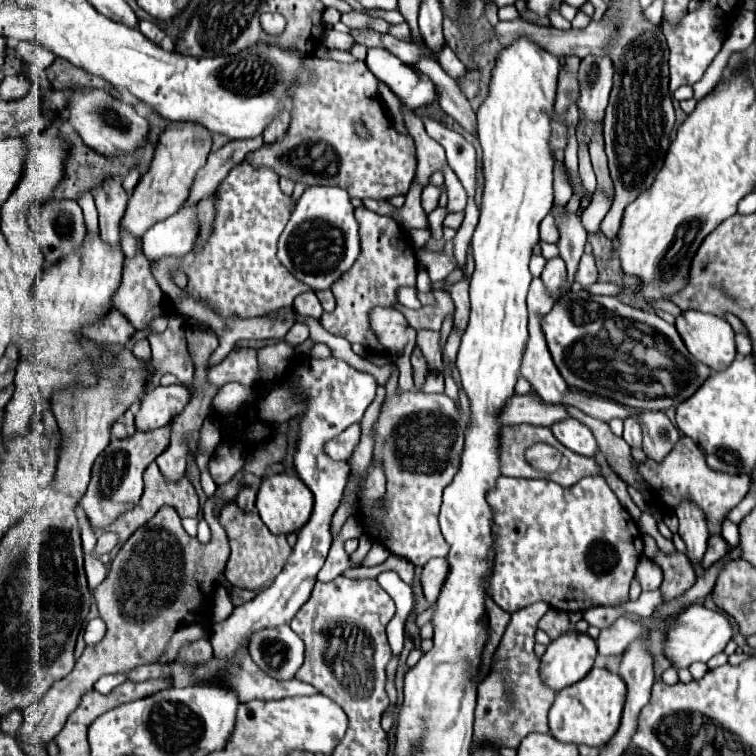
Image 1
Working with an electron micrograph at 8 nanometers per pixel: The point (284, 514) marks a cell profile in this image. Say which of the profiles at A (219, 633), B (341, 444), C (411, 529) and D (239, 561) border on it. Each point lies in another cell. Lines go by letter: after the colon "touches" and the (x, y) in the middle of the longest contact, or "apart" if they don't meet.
A: touches (312, 495)
B: apart
C: apart
D: touches (268, 527)

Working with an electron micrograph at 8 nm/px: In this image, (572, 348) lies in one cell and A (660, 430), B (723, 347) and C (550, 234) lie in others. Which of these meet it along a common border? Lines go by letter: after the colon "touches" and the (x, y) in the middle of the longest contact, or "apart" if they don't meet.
A: touches (650, 410)
B: touches (689, 351)
C: apart

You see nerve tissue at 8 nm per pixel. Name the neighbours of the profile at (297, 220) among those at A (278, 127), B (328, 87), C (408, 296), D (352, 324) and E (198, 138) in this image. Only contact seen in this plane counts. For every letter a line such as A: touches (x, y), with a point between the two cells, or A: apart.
A: apart
B: touches (332, 185)
C: apart
D: touches (359, 248)
E: apart

